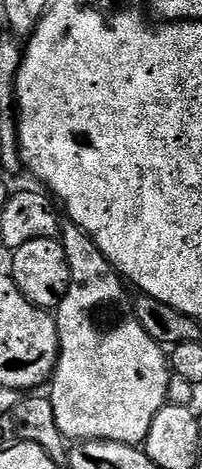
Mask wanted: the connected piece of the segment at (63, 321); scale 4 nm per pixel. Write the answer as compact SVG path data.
M67 221L61 227L60 241L64 252L68 256L70 283L68 284L68 292L56 311L58 319L58 365L54 367L53 375L48 383L48 397L52 404L52 412L56 412L56 426L54 430L58 434L62 433L66 438L74 438L73 440L81 440L83 442L115 442L125 446L141 447L148 436L148 428L152 428L152 420L156 420L156 416L168 404L166 397L168 396L168 384L172 377L172 371L167 351L159 342L152 340L152 336L148 336L148 332L144 332L144 328L140 328L140 322L134 314L131 299L129 297L126 299L127 287L124 285L123 279L118 271L110 265L110 261L102 255L100 248L96 248L93 240L75 222Z

